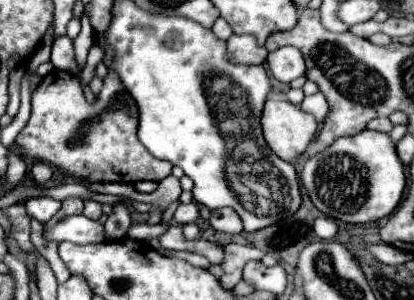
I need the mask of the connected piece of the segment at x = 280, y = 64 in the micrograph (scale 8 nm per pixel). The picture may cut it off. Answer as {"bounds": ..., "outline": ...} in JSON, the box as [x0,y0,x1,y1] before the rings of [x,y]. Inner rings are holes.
{"bounds":[268,47,306,83],"outline":[[[280,47],[272,53],[268,53],[268,65],[270,65],[272,75],[282,83],[290,83],[290,81],[306,75],[304,57],[294,47]]]}

